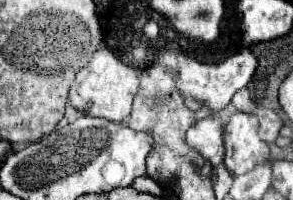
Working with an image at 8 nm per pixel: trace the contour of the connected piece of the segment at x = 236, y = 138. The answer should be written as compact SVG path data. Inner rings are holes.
M235 113L223 127L225 165L233 175L253 171L253 167L271 159L269 145L257 135L259 121L249 113Z

